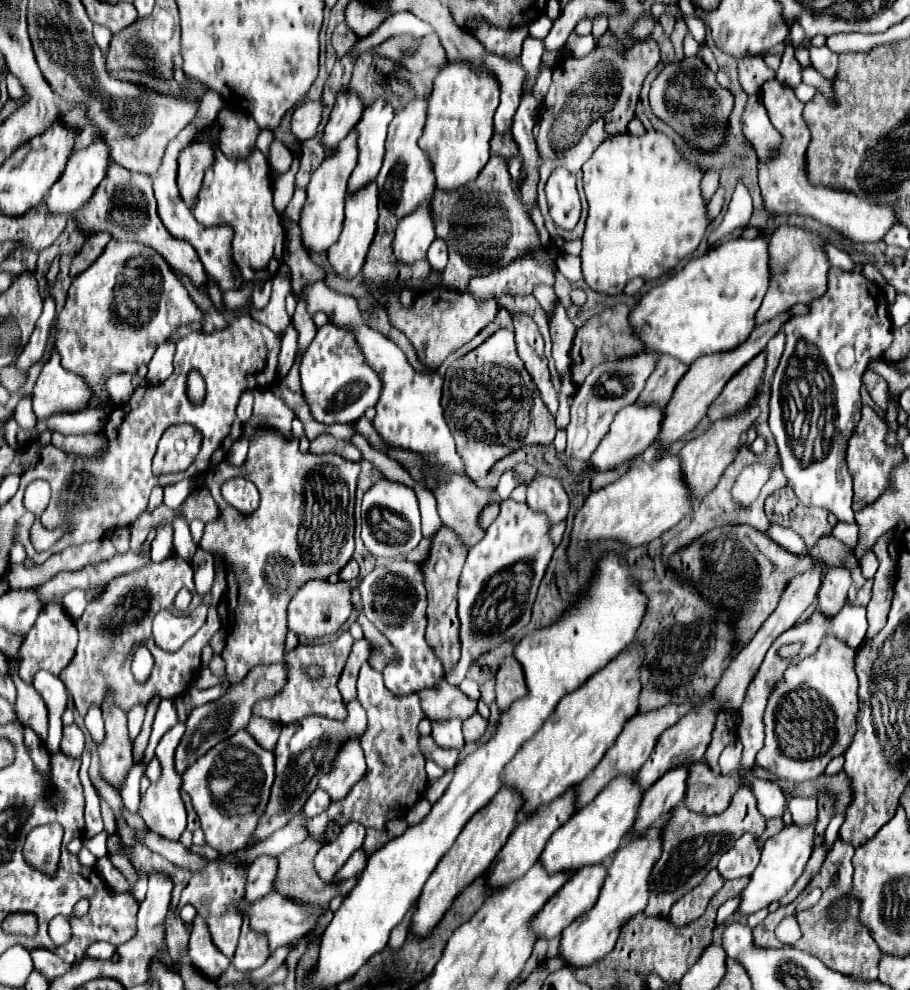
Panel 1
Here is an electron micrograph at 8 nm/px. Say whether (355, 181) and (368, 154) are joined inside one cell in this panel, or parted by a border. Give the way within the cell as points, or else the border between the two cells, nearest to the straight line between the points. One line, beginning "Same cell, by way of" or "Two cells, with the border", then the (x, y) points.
Same cell, by way of (366, 167)

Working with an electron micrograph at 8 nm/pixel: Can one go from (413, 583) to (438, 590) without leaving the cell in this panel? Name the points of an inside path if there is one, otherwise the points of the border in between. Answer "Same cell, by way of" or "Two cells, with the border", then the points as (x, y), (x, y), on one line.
Two cells, with the border (421, 566), (428, 593), (428, 630), (426, 630), (426, 640), (428, 640), (429, 645), (441, 660), (444, 670)

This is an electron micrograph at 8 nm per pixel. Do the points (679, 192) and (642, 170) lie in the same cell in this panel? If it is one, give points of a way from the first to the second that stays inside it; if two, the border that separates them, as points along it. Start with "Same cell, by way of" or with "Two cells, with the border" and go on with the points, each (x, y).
Same cell, by way of (648, 191)

